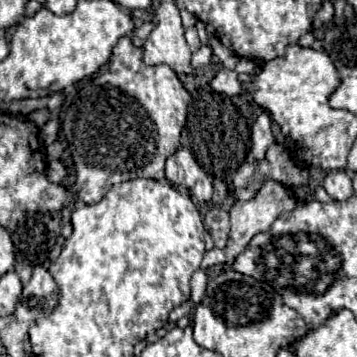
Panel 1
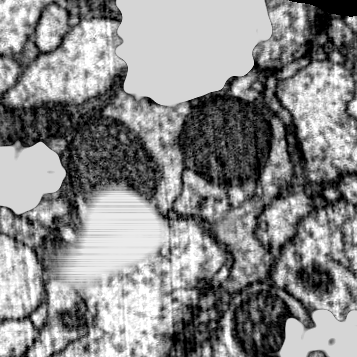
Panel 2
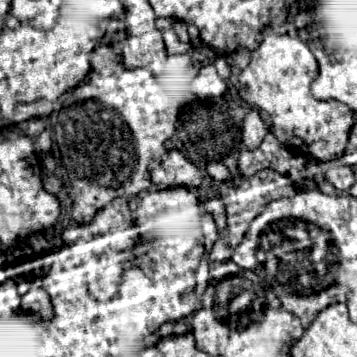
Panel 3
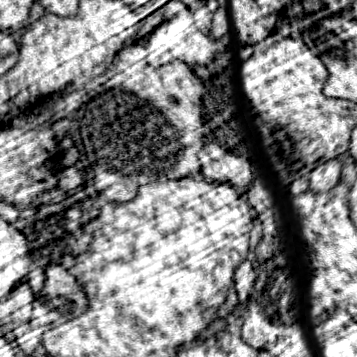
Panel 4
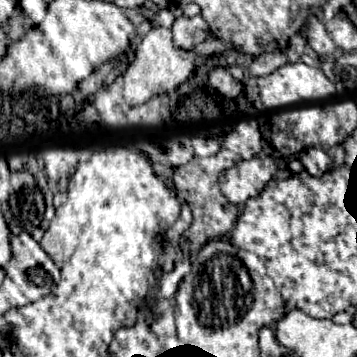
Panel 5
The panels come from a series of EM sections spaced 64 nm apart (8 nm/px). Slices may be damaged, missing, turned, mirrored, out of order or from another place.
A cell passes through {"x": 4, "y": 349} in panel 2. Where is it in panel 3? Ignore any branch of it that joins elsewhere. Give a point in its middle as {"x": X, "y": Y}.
{"x": 4, "y": 299}

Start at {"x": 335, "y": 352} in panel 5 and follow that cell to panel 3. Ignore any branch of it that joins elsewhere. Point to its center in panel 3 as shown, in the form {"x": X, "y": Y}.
{"x": 335, "y": 347}

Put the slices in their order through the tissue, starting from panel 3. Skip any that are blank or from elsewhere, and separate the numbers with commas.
3, 1, 4, 2, 5

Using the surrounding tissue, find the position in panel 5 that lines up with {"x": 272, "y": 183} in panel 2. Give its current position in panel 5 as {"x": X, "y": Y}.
{"x": 237, "y": 147}

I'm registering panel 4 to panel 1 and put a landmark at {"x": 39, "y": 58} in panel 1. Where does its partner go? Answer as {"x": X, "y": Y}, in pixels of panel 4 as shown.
{"x": 48, "y": 60}

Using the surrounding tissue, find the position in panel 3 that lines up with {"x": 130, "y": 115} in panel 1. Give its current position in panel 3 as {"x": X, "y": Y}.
{"x": 109, "y": 131}

